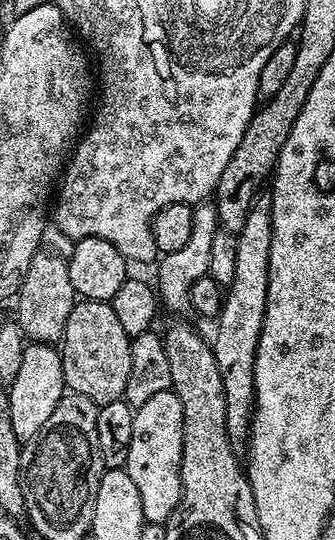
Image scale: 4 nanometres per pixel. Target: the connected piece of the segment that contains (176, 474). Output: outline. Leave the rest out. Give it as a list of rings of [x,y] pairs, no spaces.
[[[173,390],[158,392],[146,404],[135,407],[133,416],[134,436],[130,440],[127,471],[130,480],[142,496],[145,522],[167,523],[176,511],[182,492],[180,461],[182,460],[182,400]]]

